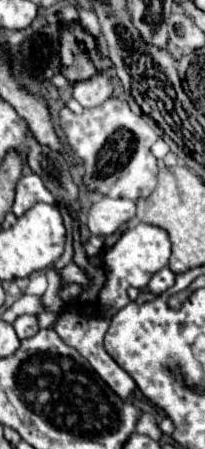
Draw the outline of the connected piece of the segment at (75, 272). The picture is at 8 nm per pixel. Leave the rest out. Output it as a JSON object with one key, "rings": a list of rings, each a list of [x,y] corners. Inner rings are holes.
{"rings":[[[70,263],[66,265],[62,271],[62,279],[64,283],[80,283],[80,285],[88,285],[90,279],[88,279],[88,273],[84,269],[80,269],[76,263]]]}

